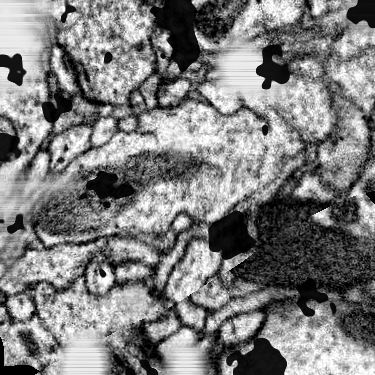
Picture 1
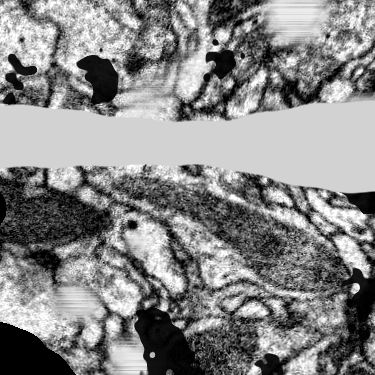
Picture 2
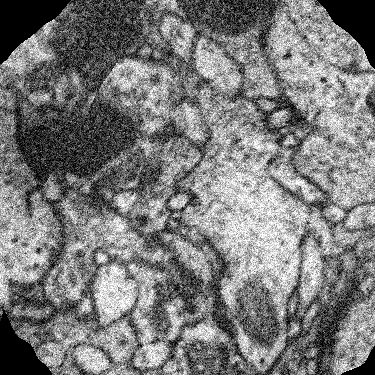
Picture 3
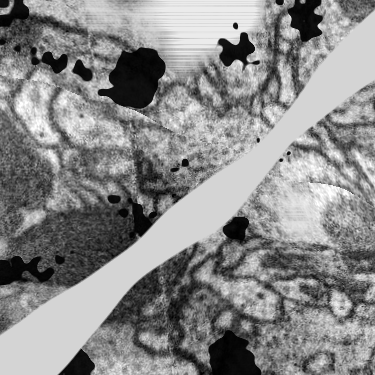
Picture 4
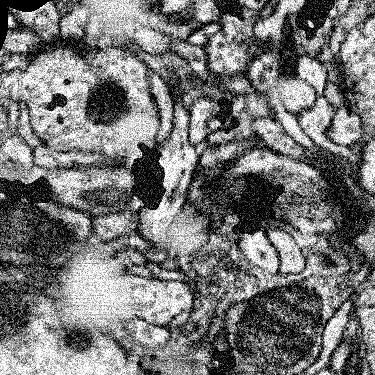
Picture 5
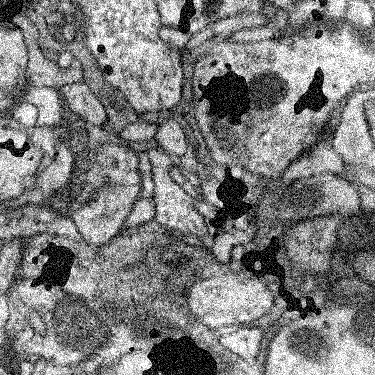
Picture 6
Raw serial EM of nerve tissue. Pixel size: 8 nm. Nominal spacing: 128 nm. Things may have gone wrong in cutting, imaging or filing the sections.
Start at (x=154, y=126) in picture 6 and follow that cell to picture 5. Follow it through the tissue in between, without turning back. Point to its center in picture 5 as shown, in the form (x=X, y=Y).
(x=276, y=137)

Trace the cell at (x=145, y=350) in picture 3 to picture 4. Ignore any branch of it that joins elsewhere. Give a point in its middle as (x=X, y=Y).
(x=342, y=305)

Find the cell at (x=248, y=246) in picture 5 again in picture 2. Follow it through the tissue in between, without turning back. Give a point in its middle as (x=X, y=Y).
(x=231, y=304)

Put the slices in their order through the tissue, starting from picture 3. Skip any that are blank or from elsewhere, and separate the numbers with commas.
3, 4, 1, 2, 5, 6

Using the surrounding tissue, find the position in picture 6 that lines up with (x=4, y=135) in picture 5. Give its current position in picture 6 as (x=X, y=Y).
(x=366, y=123)

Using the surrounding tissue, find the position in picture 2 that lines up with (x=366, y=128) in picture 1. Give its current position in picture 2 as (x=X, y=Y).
(x=54, y=62)

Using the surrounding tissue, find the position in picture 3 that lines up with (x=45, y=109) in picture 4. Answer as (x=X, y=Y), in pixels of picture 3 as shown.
(x=170, y=18)

